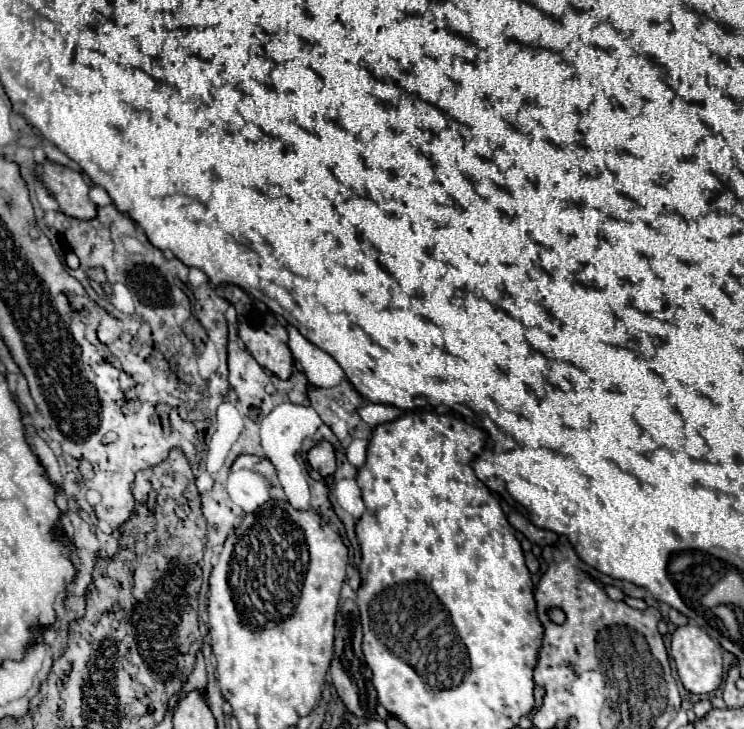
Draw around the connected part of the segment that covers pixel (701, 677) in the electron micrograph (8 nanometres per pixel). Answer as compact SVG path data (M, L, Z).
M692 624L678 626L672 634L670 652L674 656L678 676L680 676L682 684L686 686L686 690L690 690L694 694L710 694L720 686L722 674L724 674L724 670L722 670L722 648L720 648L720 644L716 644L708 636L706 630L702 630L700 626L692 626Z

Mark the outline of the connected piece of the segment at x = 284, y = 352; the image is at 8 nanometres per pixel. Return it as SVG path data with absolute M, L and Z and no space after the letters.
M226 286L224 296L238 310L238 336L242 338L242 342L246 344L246 348L254 356L254 360L262 368L276 374L278 378L288 380L290 374L292 374L292 368L294 368L294 358L292 358L292 352L290 352L288 344L286 344L288 342L286 328L276 320L276 316L262 302L254 300L250 294L240 290L238 286Z

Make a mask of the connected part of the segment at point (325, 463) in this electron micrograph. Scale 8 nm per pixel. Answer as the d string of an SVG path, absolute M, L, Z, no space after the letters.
M326 440L318 442L310 452L308 452L308 462L312 470L320 472L322 476L330 476L336 470L336 452L334 446Z

